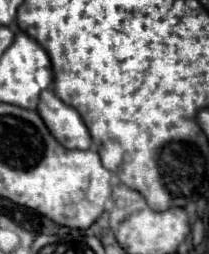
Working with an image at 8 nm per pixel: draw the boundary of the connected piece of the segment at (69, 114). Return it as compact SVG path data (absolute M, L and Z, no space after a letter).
M51 89L41 91L37 113L45 121L47 129L65 149L89 149L91 147L91 135L81 119L81 115L65 105Z

